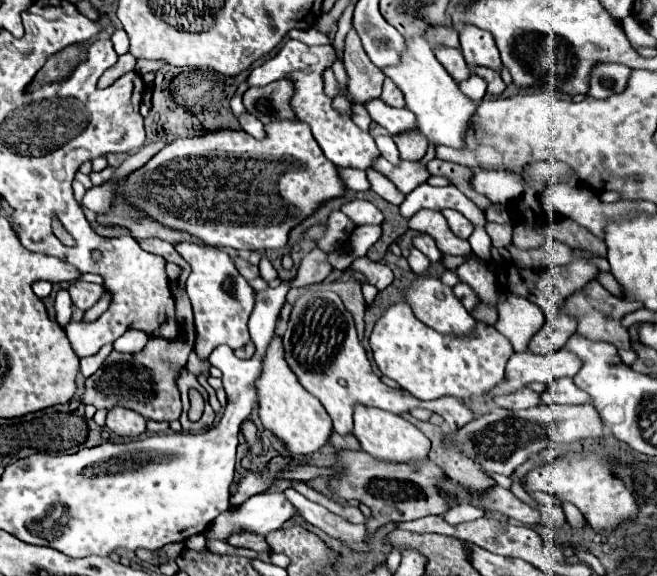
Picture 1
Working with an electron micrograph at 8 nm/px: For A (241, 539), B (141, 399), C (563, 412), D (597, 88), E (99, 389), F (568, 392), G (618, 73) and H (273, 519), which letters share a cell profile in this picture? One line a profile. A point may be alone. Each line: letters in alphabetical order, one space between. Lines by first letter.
A
B E
C
D G
F
H

